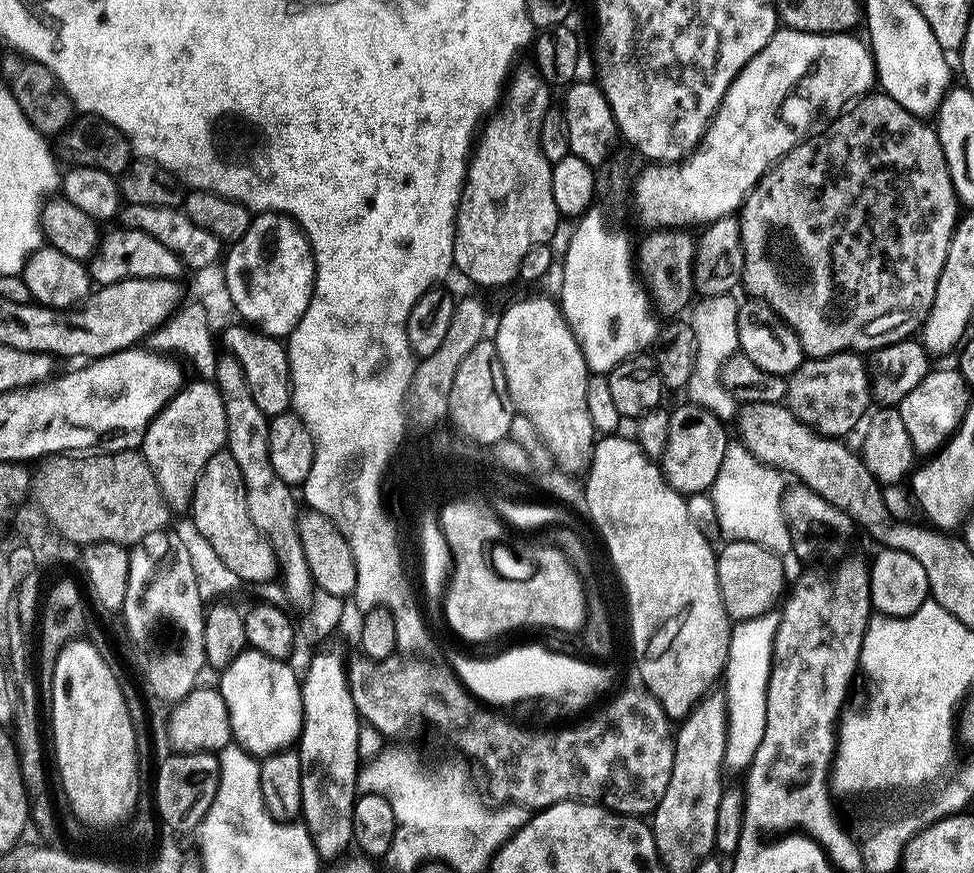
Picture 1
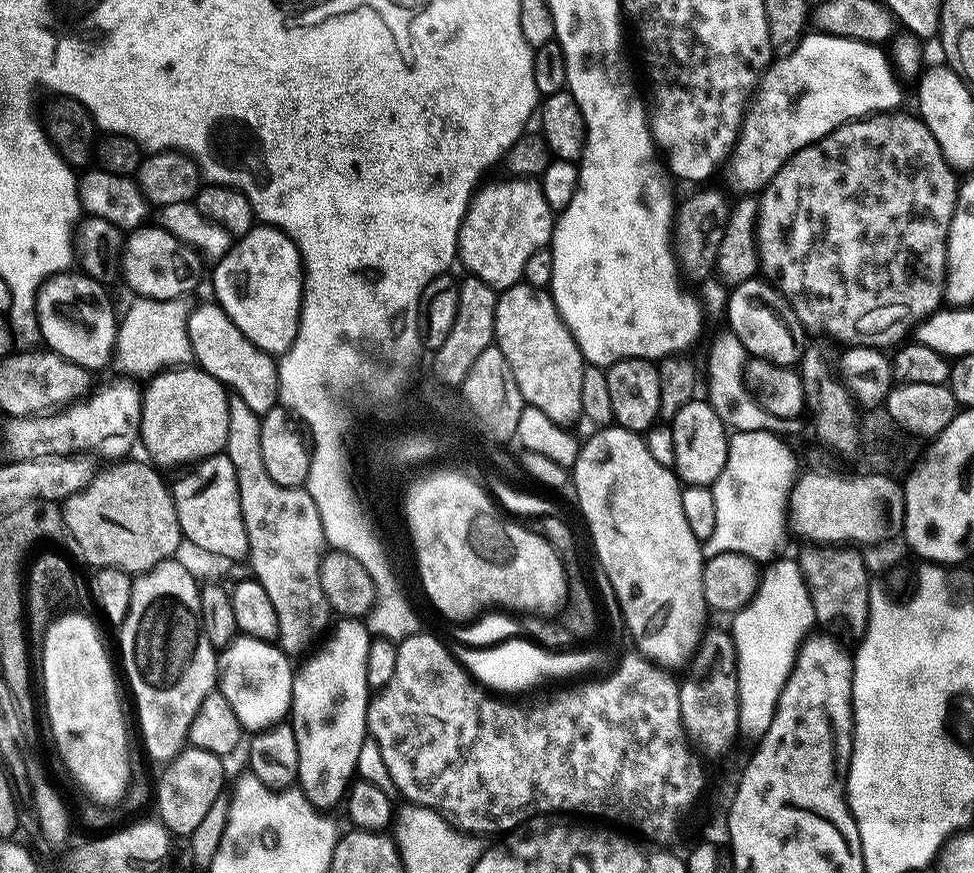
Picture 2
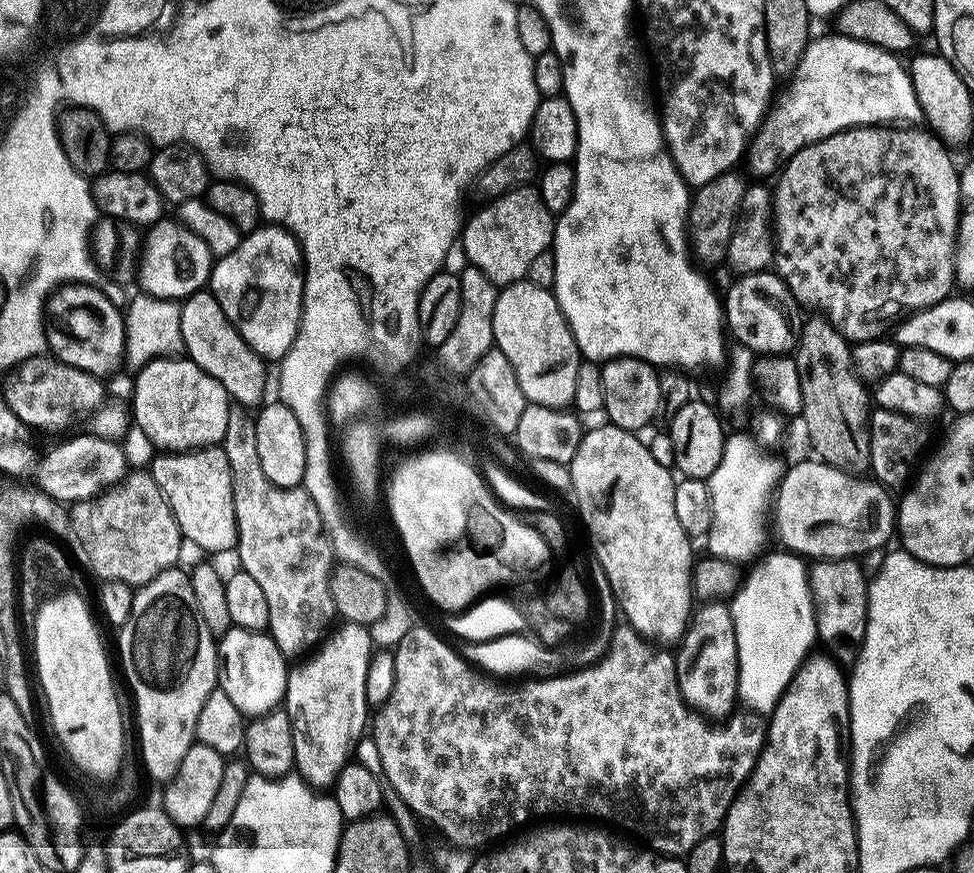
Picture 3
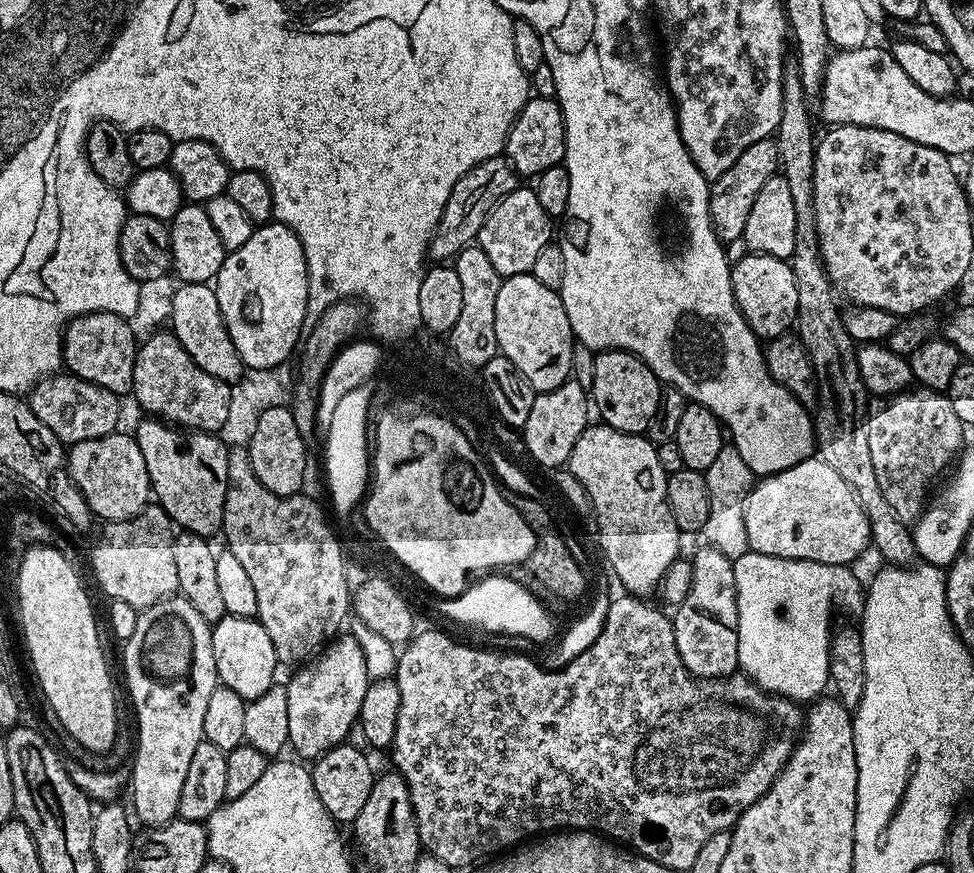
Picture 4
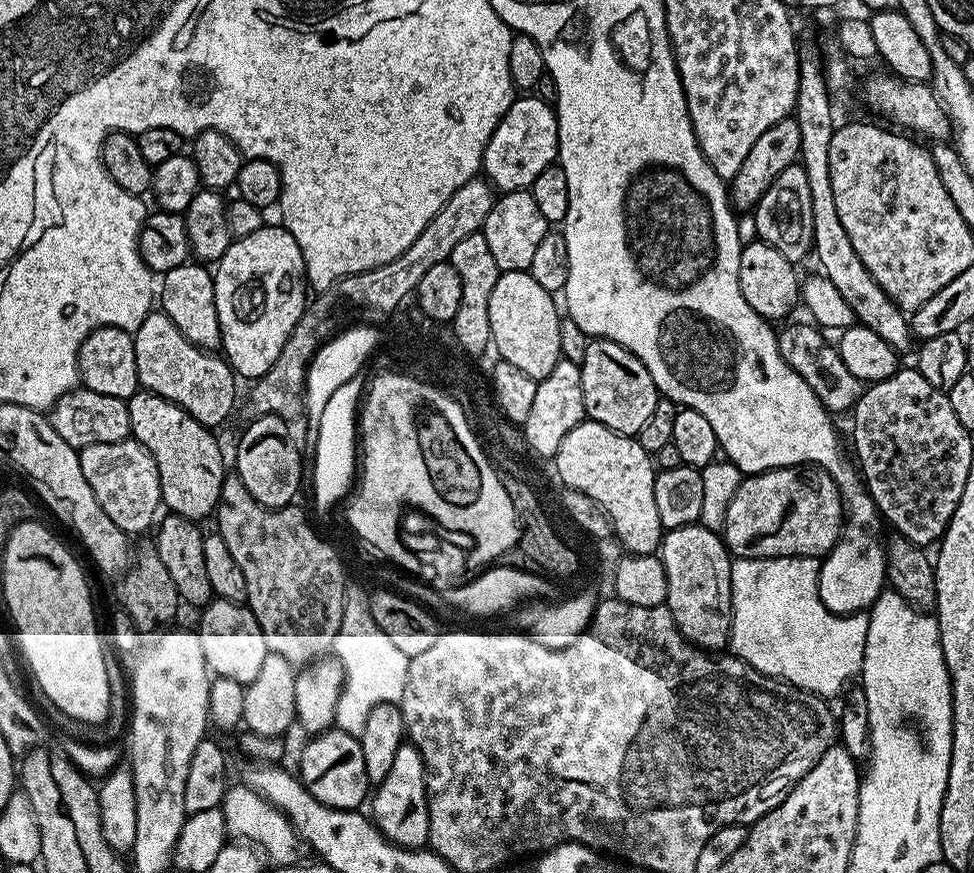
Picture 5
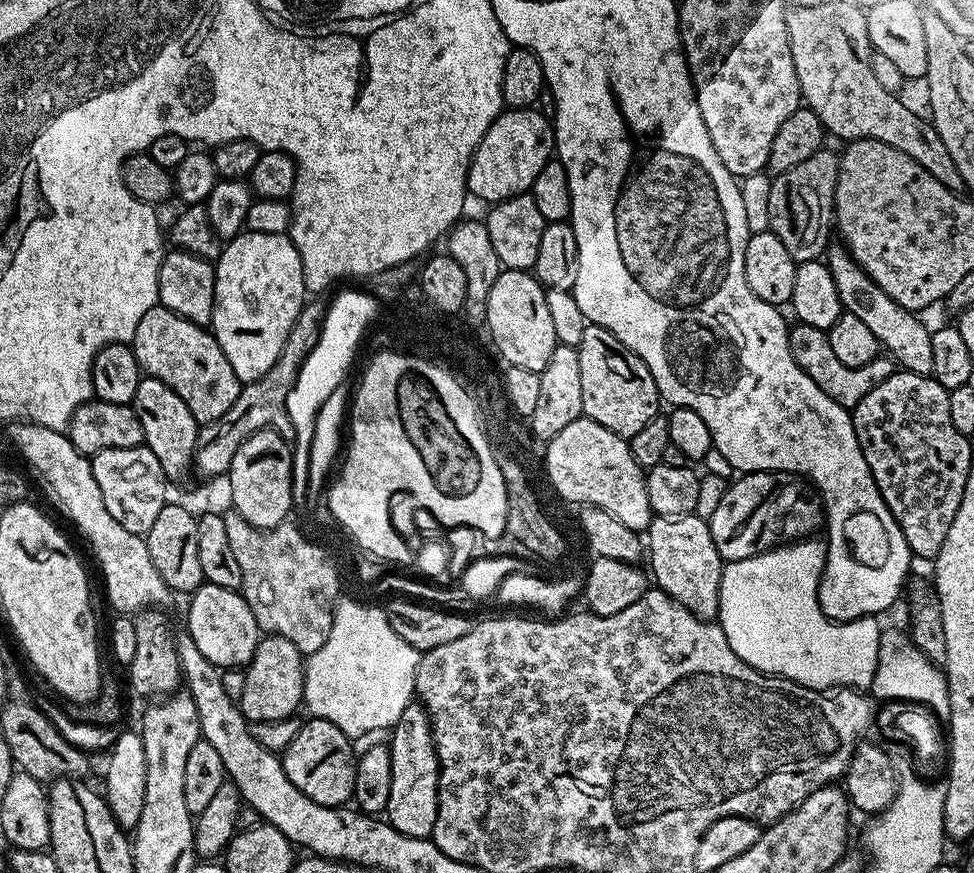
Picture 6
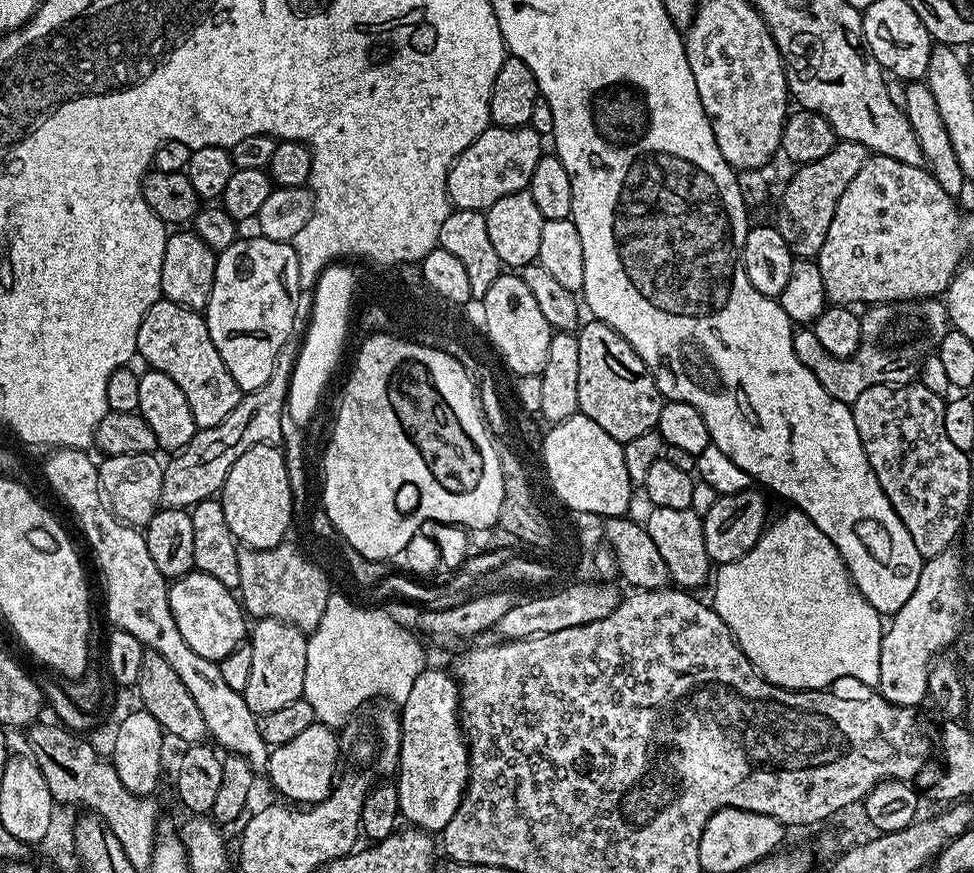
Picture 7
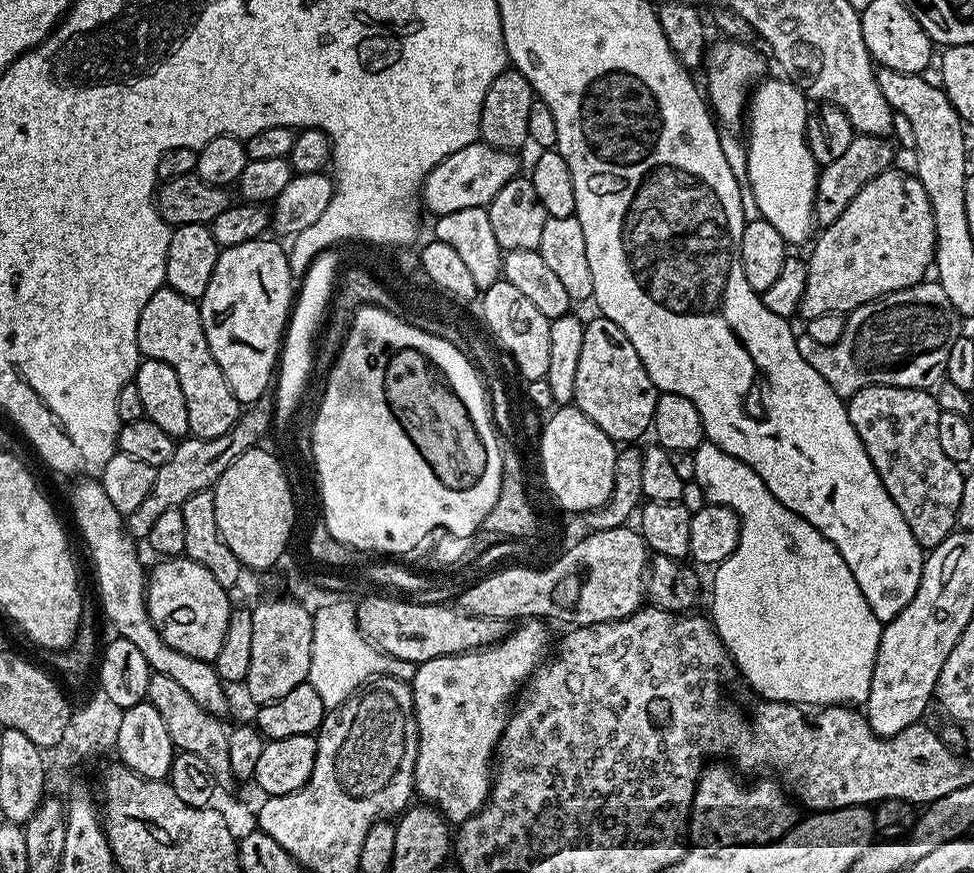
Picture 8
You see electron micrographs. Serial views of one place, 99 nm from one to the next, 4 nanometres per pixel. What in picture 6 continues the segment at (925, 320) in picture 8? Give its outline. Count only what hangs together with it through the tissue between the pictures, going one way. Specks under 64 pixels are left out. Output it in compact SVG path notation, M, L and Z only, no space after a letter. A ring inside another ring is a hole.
M799 322L793 323L788 330L788 341L790 342L790 354L794 354L794 362L803 372L810 374L814 382L818 382L818 390L822 390L822 394L834 398L834 402L838 402L849 410L855 408L858 402L862 402L862 398L866 398L866 394L870 394L874 386L886 382L886 378L890 378L894 371L893 361L884 354L878 355L875 360L866 362L866 366L857 368L842 366L842 362L834 358L834 350L830 350L823 328L806 326Z

